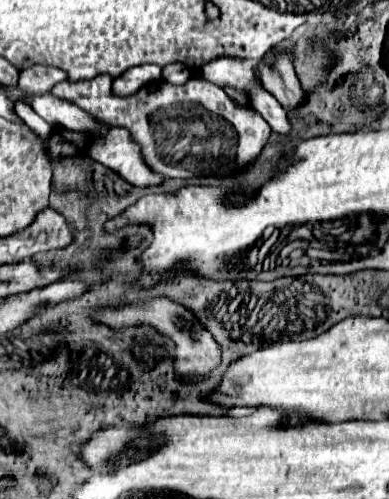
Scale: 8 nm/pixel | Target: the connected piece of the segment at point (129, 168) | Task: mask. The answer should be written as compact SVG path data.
M111 129L107 137L101 137L99 143L91 147L89 155L95 161L103 163L105 167L117 171L123 179L127 179L137 187L155 185L155 183L161 183L163 179L149 171L149 167L143 163L139 155L139 147L131 143L131 137L127 135L127 131Z

